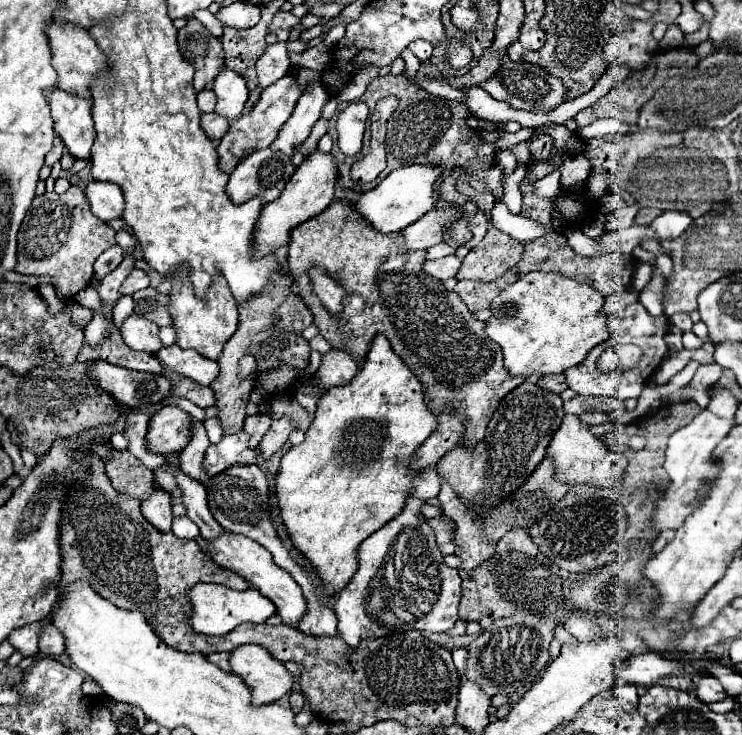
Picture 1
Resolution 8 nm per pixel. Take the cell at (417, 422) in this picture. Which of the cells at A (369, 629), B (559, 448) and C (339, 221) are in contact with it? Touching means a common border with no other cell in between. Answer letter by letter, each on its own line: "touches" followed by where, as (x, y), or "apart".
A: touches (362, 541)
B: apart
C: touches (406, 367)

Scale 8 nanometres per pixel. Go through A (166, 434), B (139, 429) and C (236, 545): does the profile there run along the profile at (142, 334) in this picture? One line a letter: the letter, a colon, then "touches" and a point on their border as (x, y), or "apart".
A: apart
B: apart
C: apart

